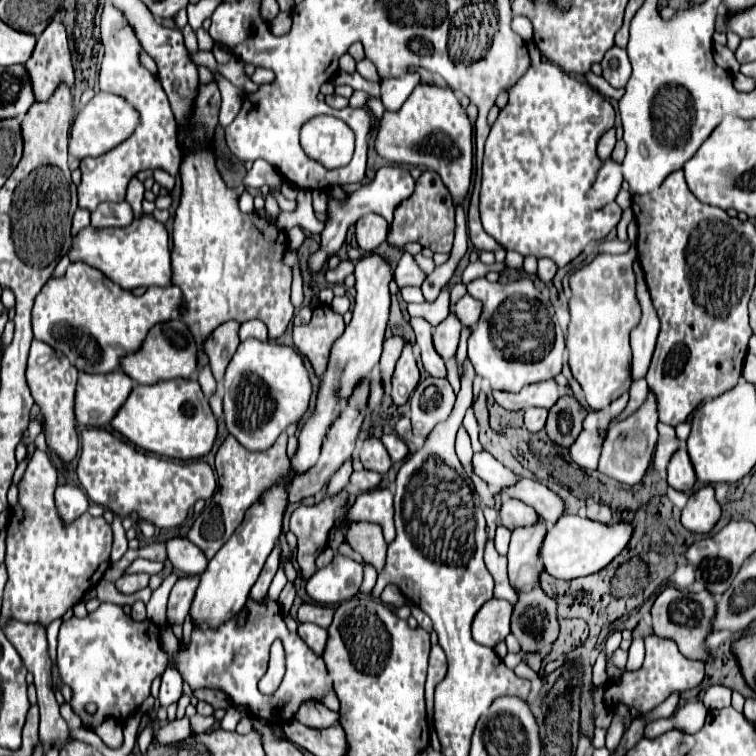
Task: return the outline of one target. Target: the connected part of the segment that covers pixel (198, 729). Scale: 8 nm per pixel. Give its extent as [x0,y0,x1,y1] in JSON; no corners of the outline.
[190,715,214,735]

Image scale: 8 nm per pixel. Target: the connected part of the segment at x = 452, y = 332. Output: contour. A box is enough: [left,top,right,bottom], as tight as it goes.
[432,315,462,361]

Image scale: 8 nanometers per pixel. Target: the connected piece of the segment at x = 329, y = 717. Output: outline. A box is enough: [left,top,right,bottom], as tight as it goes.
[296,703,340,729]

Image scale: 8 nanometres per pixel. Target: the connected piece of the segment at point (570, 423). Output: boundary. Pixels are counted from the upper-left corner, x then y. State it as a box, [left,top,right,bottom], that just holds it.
[546,395,588,447]

